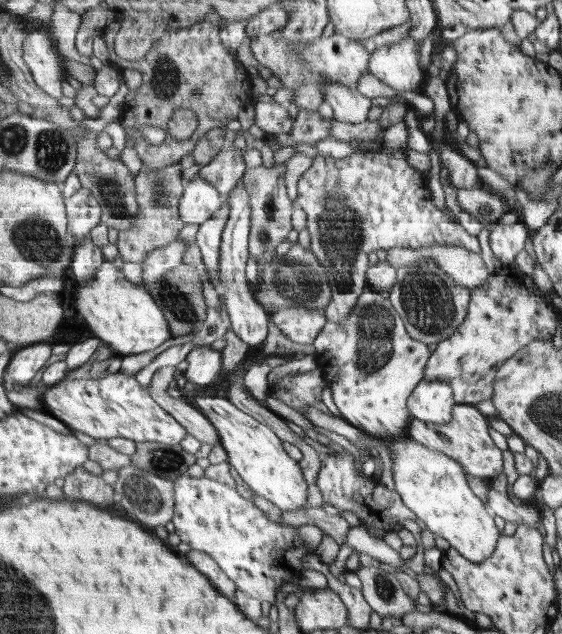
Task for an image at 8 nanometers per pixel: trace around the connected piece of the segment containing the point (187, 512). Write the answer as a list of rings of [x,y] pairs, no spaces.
[[[180,475],[174,482],[176,489],[176,510],[172,523],[175,531],[184,543],[191,549],[208,553],[226,571],[226,574],[236,583],[239,590],[244,591],[255,600],[275,603],[279,589],[293,579],[299,580],[301,572],[306,569],[304,557],[314,552],[303,542],[297,526],[271,521],[265,511],[261,511],[252,501],[243,499],[241,493],[230,485],[215,481],[206,475],[200,478]]]

